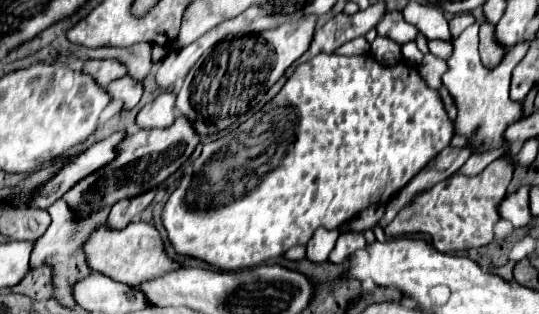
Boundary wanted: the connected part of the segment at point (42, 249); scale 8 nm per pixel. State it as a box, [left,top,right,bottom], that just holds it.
[30,201,108,271]

